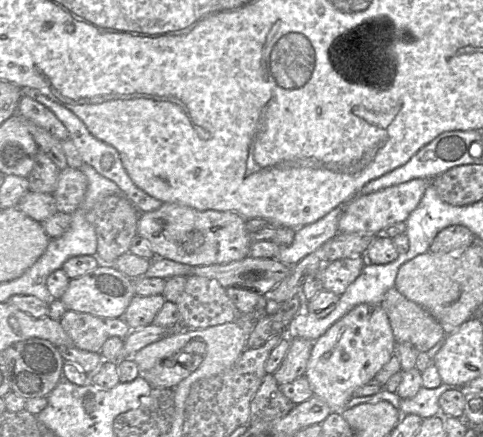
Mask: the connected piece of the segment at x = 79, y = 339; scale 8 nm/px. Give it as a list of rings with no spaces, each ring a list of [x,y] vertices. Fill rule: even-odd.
[[[67,311],[59,322],[72,339],[74,347],[95,353],[100,353],[107,339],[115,336],[124,339],[131,331],[124,318],[102,318],[75,311]]]

